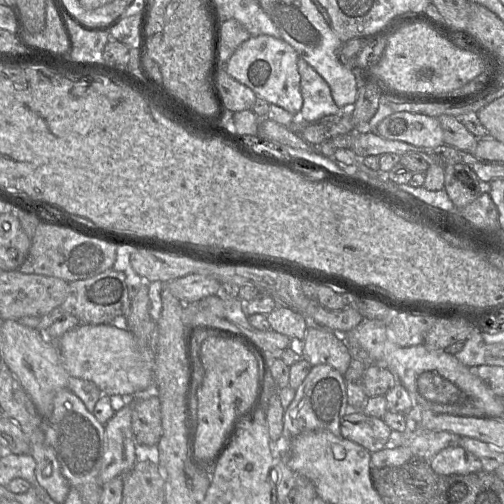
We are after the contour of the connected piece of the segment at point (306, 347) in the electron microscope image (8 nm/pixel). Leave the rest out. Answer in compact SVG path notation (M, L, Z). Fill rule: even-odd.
M311 323L303 339L303 358L312 366L330 365L342 375L353 361L353 355L340 334Z

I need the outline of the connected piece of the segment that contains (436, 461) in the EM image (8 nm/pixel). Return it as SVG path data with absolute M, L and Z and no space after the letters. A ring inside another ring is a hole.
M459 445L439 451L429 464L439 475L467 475L483 470L481 461Z

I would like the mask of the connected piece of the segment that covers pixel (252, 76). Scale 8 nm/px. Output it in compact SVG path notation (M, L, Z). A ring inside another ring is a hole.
M269 35L251 36L234 52L226 65L226 72L241 84L249 87L269 104L282 107L292 115L298 115L303 105L298 71L299 55L282 38Z

